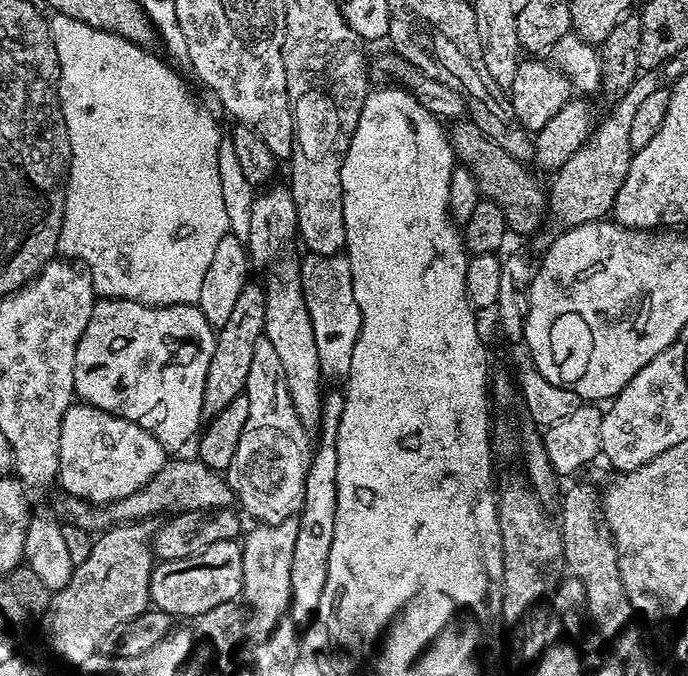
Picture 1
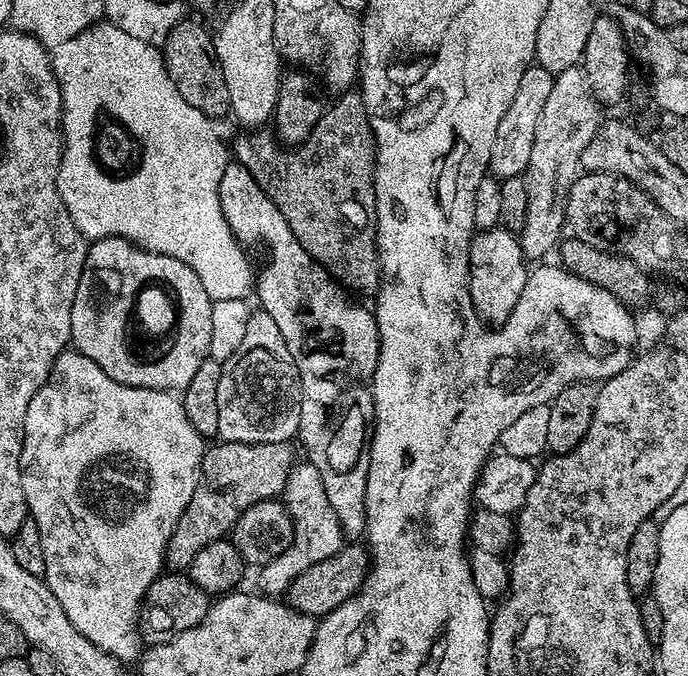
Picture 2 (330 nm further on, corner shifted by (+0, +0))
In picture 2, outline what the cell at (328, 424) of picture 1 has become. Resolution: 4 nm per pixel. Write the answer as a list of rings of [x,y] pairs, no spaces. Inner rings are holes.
[[[230,162],[226,166],[226,170],[222,174],[222,182],[218,186],[218,194],[220,195],[220,205],[222,206],[222,214],[226,217],[228,220],[228,225],[230,226],[230,230],[232,233],[236,235],[236,240],[239,242],[239,244],[244,245],[245,249],[253,250],[252,248],[260,247],[262,251],[265,252],[266,255],[268,255],[268,261],[264,264],[264,269],[260,272],[260,277],[255,277],[254,280],[254,296],[256,292],[256,296],[258,299],[260,299],[259,307],[264,311],[266,314],[270,314],[270,318],[274,318],[274,323],[277,324],[278,330],[282,330],[282,338],[286,342],[286,350],[290,350],[290,358],[294,358],[296,360],[296,365],[298,366],[298,370],[300,371],[300,431],[298,433],[298,441],[300,440],[299,447],[302,449],[304,447],[304,452],[306,455],[307,463],[313,464],[314,467],[318,470],[318,474],[322,474],[322,486],[326,486],[326,498],[330,502],[330,507],[334,510],[334,515],[338,517],[338,522],[342,526],[342,530],[344,531],[345,537],[348,538],[360,538],[365,535],[366,529],[368,527],[368,523],[366,522],[366,478],[370,474],[370,446],[372,445],[371,439],[372,439],[372,424],[376,420],[374,418],[374,398],[372,397],[372,379],[374,378],[374,370],[378,366],[378,350],[380,349],[380,339],[378,338],[378,326],[376,325],[376,317],[373,315],[371,311],[368,312],[366,309],[363,308],[360,304],[355,304],[353,297],[349,295],[347,291],[339,284],[338,281],[332,275],[330,275],[327,270],[323,266],[321,266],[320,263],[315,260],[313,256],[310,254],[306,254],[306,250],[302,246],[302,242],[298,242],[298,238],[294,238],[294,234],[290,230],[290,226],[286,222],[286,218],[282,218],[282,214],[278,210],[278,206],[274,206],[274,202],[268,197],[266,194],[266,190],[262,190],[262,186],[258,186],[258,182],[254,182],[254,174],[250,174],[250,170],[246,170],[246,166],[242,166],[241,164],[237,164],[235,162]]]

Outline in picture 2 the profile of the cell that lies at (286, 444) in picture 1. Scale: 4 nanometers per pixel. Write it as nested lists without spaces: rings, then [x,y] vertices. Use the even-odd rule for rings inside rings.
[[[300,462],[293,467],[292,473],[286,478],[282,499],[292,519],[294,538],[290,542],[290,550],[278,554],[274,562],[265,564],[259,569],[259,591],[269,598],[283,597],[288,591],[290,582],[294,582],[298,574],[306,574],[310,566],[326,562],[326,558],[338,554],[346,543],[342,526],[326,498],[326,486],[322,486],[322,474],[318,474],[313,464]]]

